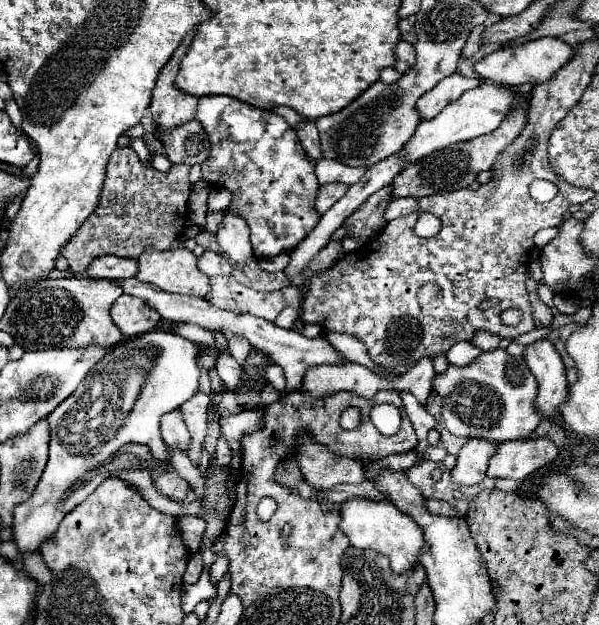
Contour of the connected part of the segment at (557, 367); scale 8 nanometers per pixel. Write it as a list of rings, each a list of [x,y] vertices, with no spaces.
[[[541,339],[527,347],[525,361],[531,373],[537,377],[539,393],[535,397],[535,409],[543,419],[553,419],[561,405],[569,401],[569,385],[565,379],[565,365],[551,341]]]

